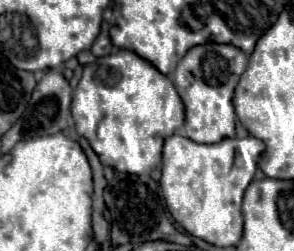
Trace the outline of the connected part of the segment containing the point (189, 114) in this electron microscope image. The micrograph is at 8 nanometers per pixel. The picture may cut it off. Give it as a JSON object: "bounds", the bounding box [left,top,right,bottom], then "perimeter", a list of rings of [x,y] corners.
{"bounds":[172,42,248,144],"perimeter":[[[214,42],[190,48],[184,60],[180,60],[172,80],[186,106],[184,128],[190,140],[212,144],[224,138],[234,138],[236,114],[232,106],[232,94],[240,80],[240,74],[246,70],[246,64],[248,58],[240,48],[228,44],[214,44]]]}

